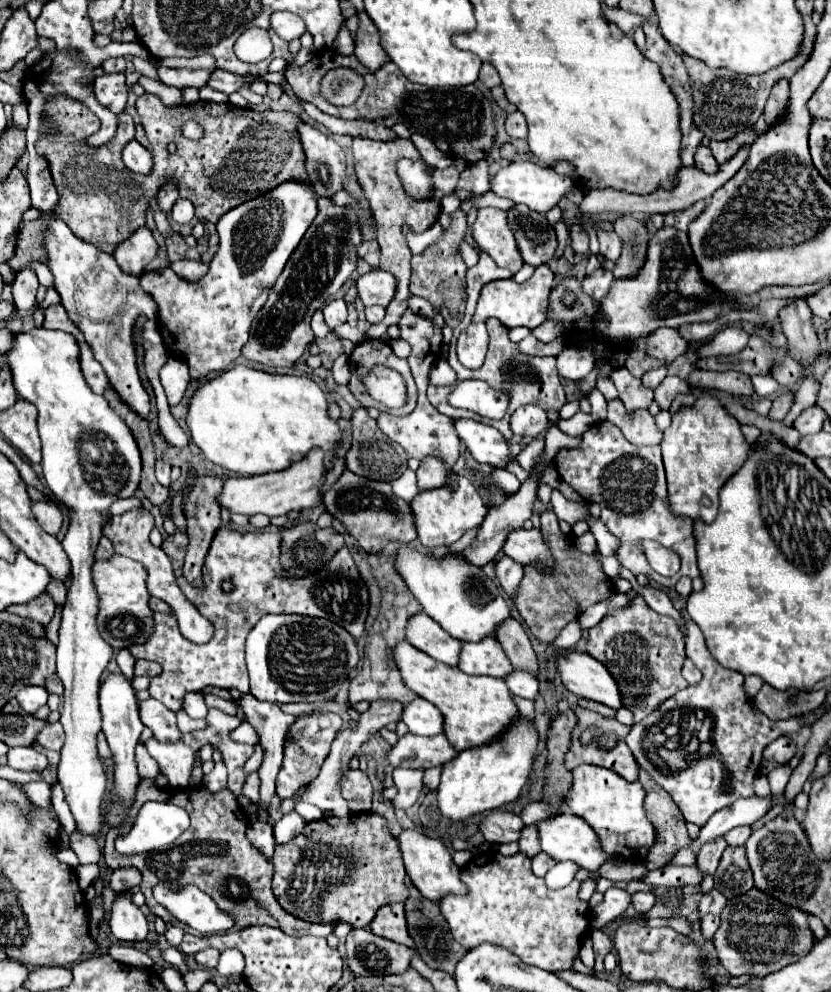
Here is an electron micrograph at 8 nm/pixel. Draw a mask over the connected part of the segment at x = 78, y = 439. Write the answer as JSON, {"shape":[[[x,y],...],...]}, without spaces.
{"shape":[[[33,328],[27,334],[19,332],[13,350],[7,352],[7,362],[19,396],[35,404],[39,410],[37,426],[43,442],[41,466],[45,482],[55,498],[71,510],[71,524],[65,534],[63,548],[73,566],[73,582],[67,590],[57,646],[57,674],[65,686],[59,722],[67,736],[61,748],[57,778],[65,790],[79,830],[95,836],[101,830],[101,802],[107,790],[107,774],[95,746],[95,736],[101,730],[97,692],[113,648],[97,630],[97,592],[91,568],[95,564],[101,528],[109,520],[111,504],[119,498],[131,498],[139,488],[141,454],[131,430],[111,410],[109,402],[85,386],[85,378],[79,370],[79,346],[69,334],[45,328]]]}

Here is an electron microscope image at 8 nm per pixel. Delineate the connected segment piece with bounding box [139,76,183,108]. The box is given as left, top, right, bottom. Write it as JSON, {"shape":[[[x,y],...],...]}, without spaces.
{"shape":[[[145,76],[139,78],[139,84],[143,86],[145,92],[151,92],[151,94],[159,96],[161,102],[163,102],[165,106],[169,106],[169,108],[183,104],[181,90],[177,90],[175,86],[167,86],[167,84],[163,84],[163,82],[155,82],[155,80]]]}

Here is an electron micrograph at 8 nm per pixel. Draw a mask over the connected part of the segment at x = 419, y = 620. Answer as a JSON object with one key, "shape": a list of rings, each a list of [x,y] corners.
{"shape":[[[419,614],[417,618],[409,620],[407,626],[407,642],[413,644],[417,650],[429,654],[431,658],[449,664],[459,666],[459,652],[461,642],[451,638],[433,618],[427,614]]]}

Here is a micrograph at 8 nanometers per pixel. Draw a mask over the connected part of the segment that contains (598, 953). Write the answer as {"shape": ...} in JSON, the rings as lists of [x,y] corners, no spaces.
{"shape":[[[593,930],[591,932],[591,938],[593,938],[593,950],[595,950],[595,958],[597,960],[603,960],[611,950],[613,950],[613,944],[609,940],[609,936],[601,930]]]}

